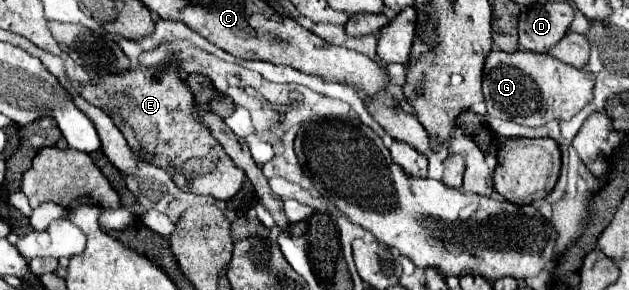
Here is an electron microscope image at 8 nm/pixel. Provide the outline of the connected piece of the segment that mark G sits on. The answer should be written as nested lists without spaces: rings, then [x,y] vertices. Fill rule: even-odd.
[[[494,48],[484,64],[482,92],[490,116],[538,128],[550,120],[572,120],[572,116],[576,116],[584,104],[592,102],[594,84],[596,76],[564,64],[550,54],[522,50],[508,54]]]

